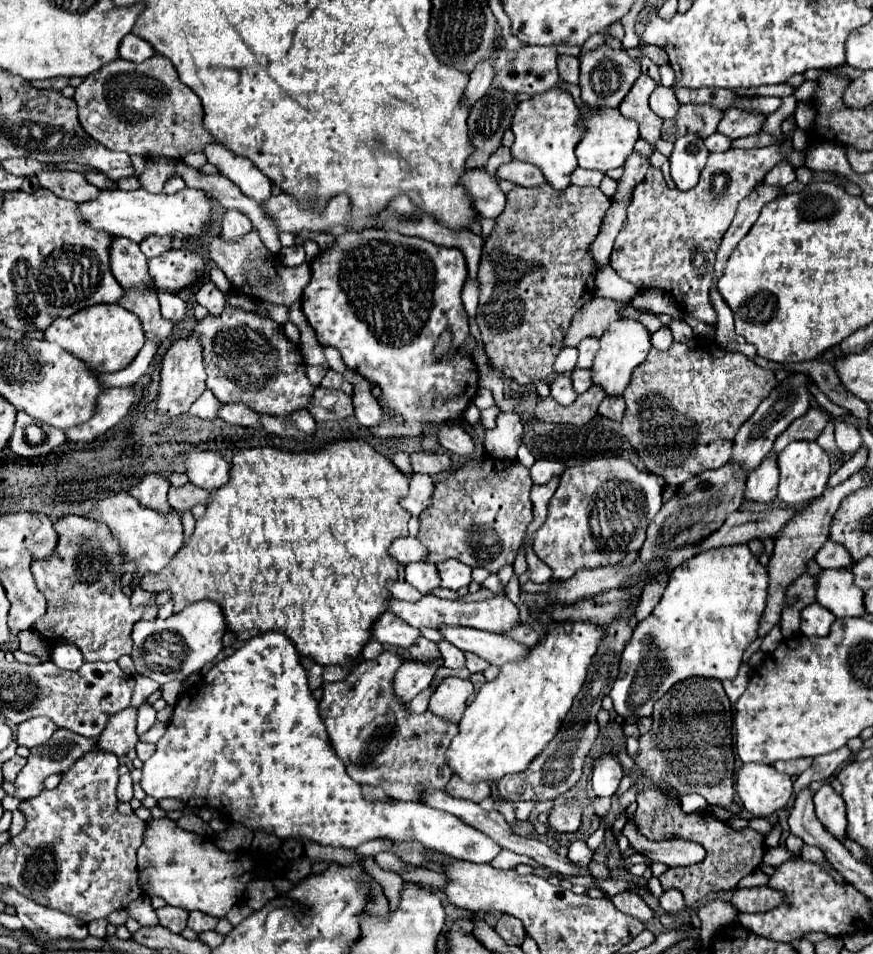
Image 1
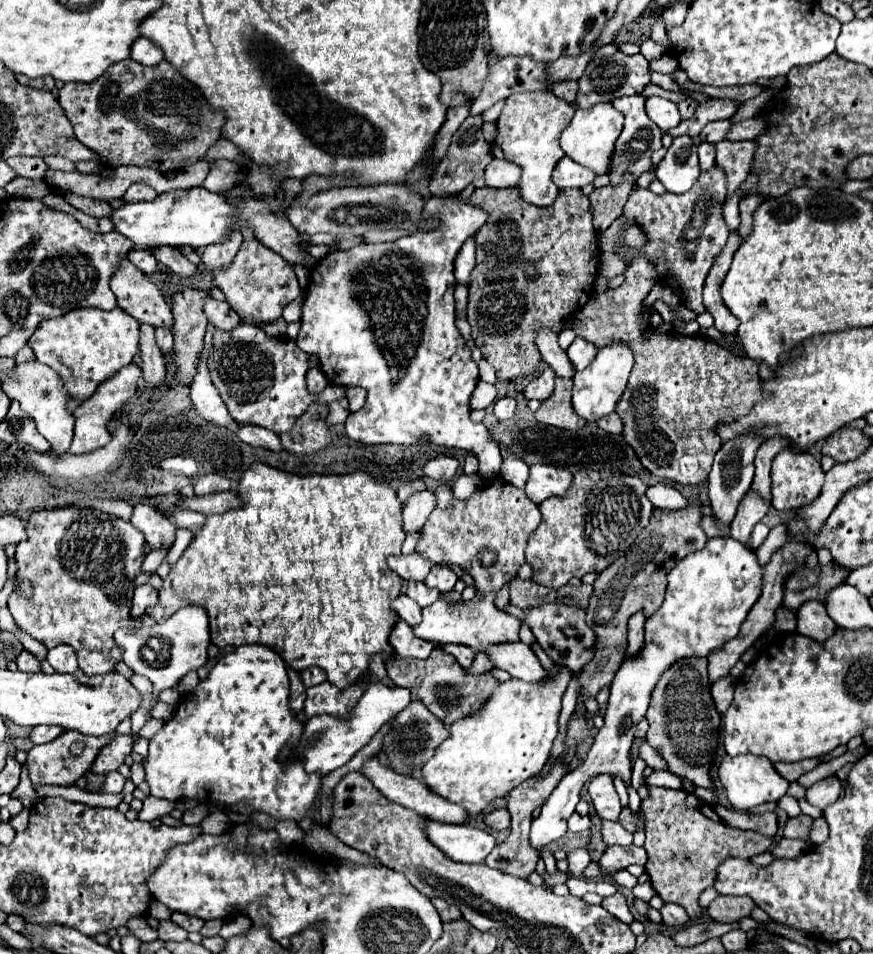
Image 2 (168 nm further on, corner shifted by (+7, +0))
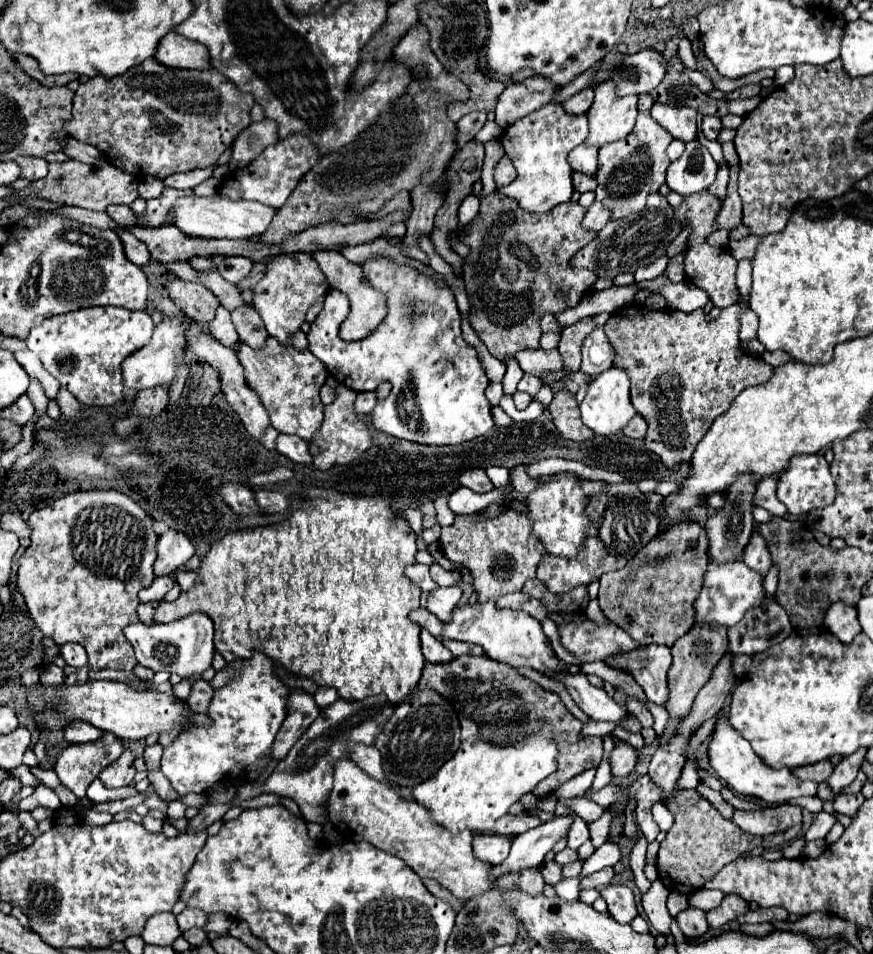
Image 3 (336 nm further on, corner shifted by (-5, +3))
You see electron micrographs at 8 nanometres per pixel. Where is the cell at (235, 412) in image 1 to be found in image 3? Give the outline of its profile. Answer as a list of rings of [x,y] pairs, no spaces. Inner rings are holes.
[[[279,434],[277,438],[277,450],[291,458],[293,462],[301,462],[301,464],[311,464],[313,458],[309,454],[309,446],[303,438],[295,438],[295,436],[287,436],[287,434]]]

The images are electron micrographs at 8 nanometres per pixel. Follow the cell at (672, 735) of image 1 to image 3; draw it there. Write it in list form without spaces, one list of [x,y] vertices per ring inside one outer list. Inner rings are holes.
[[[695,626],[691,632],[675,640],[671,652],[673,652],[673,664],[669,668],[667,712],[671,718],[679,720],[689,714],[697,692],[707,684],[707,680],[713,674],[713,668],[723,658],[723,654],[727,654],[727,630],[723,630],[723,626],[719,626],[719,630],[707,630],[707,626]]]

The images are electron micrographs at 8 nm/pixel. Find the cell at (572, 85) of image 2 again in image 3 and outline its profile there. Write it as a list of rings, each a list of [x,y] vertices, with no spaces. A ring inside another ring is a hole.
[[[585,88],[579,94],[575,94],[573,98],[569,98],[563,104],[563,108],[569,114],[587,114],[587,110],[591,108],[591,104],[593,104],[593,88]]]

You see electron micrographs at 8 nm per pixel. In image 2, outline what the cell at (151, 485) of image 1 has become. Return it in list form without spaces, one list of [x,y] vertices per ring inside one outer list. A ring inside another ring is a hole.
[[[137,503],[129,521],[131,525],[135,525],[135,529],[139,529],[145,535],[145,541],[153,549],[161,545],[171,547],[175,541],[175,525],[169,521],[167,515],[163,515],[159,509],[147,503]]]

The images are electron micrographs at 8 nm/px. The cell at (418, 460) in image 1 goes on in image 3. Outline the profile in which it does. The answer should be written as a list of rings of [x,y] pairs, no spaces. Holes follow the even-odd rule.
[[[475,468],[475,470],[467,470],[467,472],[463,472],[459,480],[461,480],[463,486],[467,486],[467,488],[471,488],[473,492],[479,492],[479,494],[485,494],[485,492],[491,492],[491,490],[493,490],[491,480],[487,478],[485,470],[481,470],[481,468]]]

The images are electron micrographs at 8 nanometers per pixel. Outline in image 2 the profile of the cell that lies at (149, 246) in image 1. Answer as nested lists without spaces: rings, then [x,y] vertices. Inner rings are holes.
[[[159,245],[159,247],[153,247],[149,251],[155,255],[155,259],[159,263],[163,263],[165,267],[169,267],[171,271],[175,271],[175,273],[179,273],[183,277],[189,277],[189,275],[193,275],[197,271],[195,265],[191,261],[187,261],[187,257],[183,257],[179,253],[179,249],[175,249],[171,245]]]

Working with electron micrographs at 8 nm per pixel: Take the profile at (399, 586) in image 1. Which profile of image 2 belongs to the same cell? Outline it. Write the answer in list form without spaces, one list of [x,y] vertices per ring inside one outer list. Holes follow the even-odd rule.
[[[399,595],[391,601],[391,609],[409,625],[417,625],[421,621],[421,607],[415,605],[407,595]]]

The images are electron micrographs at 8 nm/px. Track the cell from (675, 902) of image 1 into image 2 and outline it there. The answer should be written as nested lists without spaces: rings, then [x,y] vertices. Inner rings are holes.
[[[665,903],[659,909],[659,913],[663,917],[663,923],[671,925],[671,927],[681,927],[689,921],[689,915],[685,913],[685,909],[681,905],[675,905],[675,903]]]

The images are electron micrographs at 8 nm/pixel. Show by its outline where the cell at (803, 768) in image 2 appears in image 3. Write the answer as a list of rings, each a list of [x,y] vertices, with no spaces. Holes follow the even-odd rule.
[[[821,760],[817,764],[811,764],[811,766],[799,766],[799,768],[793,768],[791,774],[799,780],[813,780],[813,782],[825,782],[833,772],[833,764],[829,760]]]

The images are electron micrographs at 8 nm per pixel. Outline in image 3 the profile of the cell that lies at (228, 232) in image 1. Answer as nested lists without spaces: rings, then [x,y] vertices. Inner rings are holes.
[[[227,256],[219,264],[219,274],[231,284],[239,284],[241,280],[245,280],[249,276],[251,268],[253,268],[253,260],[243,258],[243,256]]]

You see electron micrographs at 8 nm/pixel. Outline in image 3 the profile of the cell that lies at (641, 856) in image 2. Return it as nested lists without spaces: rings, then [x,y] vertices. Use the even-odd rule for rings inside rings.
[[[603,868],[603,870],[599,870],[599,872],[591,874],[591,876],[581,878],[579,888],[581,888],[581,890],[587,890],[587,888],[603,888],[603,886],[607,886],[607,884],[611,882],[613,876],[615,876],[613,868]]]

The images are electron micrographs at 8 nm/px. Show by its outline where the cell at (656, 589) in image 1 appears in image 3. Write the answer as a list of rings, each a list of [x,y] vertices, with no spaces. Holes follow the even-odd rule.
[[[641,646],[623,658],[611,658],[607,664],[613,668],[623,666],[643,688],[649,702],[659,706],[667,704],[667,670],[671,666],[671,650],[667,646]]]

